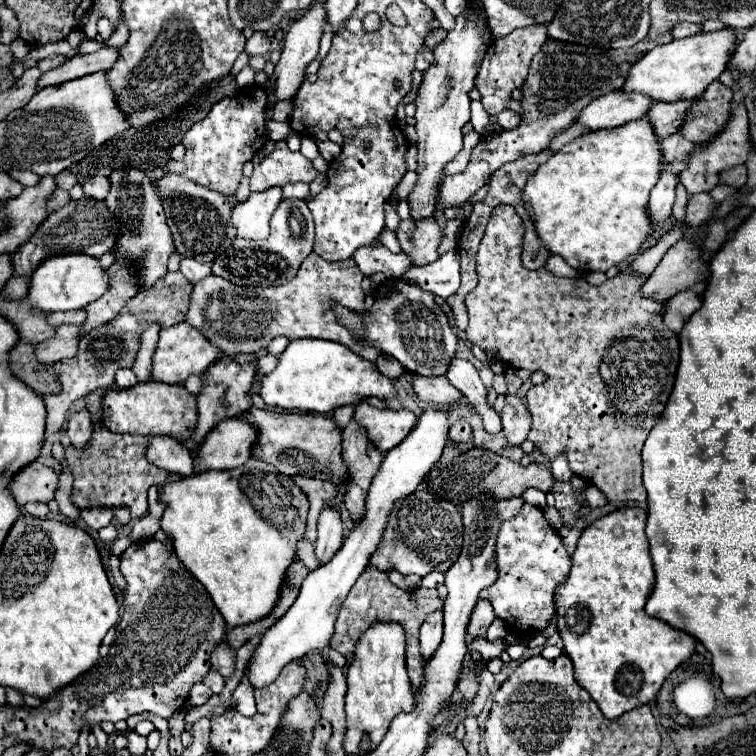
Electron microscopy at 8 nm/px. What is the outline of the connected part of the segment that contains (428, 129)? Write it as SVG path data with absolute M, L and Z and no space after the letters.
M466 8L458 18L454 30L448 32L446 40L436 48L436 64L424 72L420 94L416 98L416 134L418 134L418 180L406 202L410 204L410 218L420 222L430 218L436 208L442 174L448 162L462 150L462 126L470 120L470 98L468 92L474 88L474 78L480 68L484 52L492 44L490 30L484 18L474 8Z

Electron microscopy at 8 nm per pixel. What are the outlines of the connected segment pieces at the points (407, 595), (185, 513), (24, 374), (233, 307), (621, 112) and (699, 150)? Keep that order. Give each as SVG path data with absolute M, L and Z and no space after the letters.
M368 566L366 572L358 578L358 582L352 587L350 594L346 596L340 606L330 646L350 658L350 656L354 656L356 644L358 644L360 636L368 630L368 626L372 626L376 622L400 624L406 632L406 670L410 676L412 694L416 694L416 684L420 684L420 676L424 676L424 664L428 662L420 656L418 630L420 630L422 622L426 620L426 616L430 614L430 610L440 610L442 606L444 606L444 602L438 598L436 590L432 590L432 588L418 588L418 590L396 588L388 580L388 574L380 572L376 566Z
M252 458L248 464L238 466L234 470L206 470L202 474L196 476L188 476L182 478L178 482L170 482L162 488L160 494L160 502L166 502L168 508L162 516L162 530L172 538L176 556L182 560L182 564L204 584L204 588L208 590L210 598L214 600L216 608L220 610L220 614L224 616L228 626L236 626L236 624L252 624L256 620L262 620L264 616L268 616L272 612L272 608L276 606L276 600L280 598L280 588L284 584L284 572L288 570L288 566L292 564L292 558L296 560L296 544L302 540L304 530L306 530L306 518L308 518L308 498L304 496L304 492L300 492L300 488L296 488L294 482L290 482L284 474L278 474L276 468Z
M18 344L10 354L10 366L12 372L38 394L60 392L60 384L56 384L56 370L52 364L40 364L32 344Z
M314 252L302 262L298 274L282 286L244 288L224 278L208 276L194 284L186 322L200 330L228 356L240 352L258 352L266 348L272 338L286 336L290 340L322 338L340 342L364 360L376 362L376 348L360 344L356 332L342 328L342 324L336 320L336 314L332 312L332 304L336 302L344 308L350 308L352 312L364 312L364 294L360 288L362 278L364 274L356 268L356 262L352 258L342 262L328 262Z
M608 92L596 100L592 100L580 114L578 122L588 126L590 130L616 128L626 122L644 118L652 100L648 96L624 96L624 92Z
M738 104L732 110L732 118L728 120L726 128L708 146L696 146L694 152L690 154L690 164L680 174L680 180L682 180L684 188L688 190L688 196L694 196L700 192L710 192L720 182L720 174L724 170L730 170L730 168L746 162L750 150L752 150L752 140L750 140L750 132L748 132L748 114L746 114L744 104Z

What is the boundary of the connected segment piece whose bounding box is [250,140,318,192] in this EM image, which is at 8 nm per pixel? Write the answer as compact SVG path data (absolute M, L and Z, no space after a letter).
M276 142L274 150L254 168L250 176L250 190L264 192L272 186L284 186L288 182L310 184L318 176L316 168L300 152L290 152L286 142Z

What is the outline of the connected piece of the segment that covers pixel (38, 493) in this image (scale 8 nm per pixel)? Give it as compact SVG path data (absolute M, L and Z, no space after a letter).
M40 462L28 464L10 482L10 492L20 506L26 502L50 502L56 490L58 474Z

